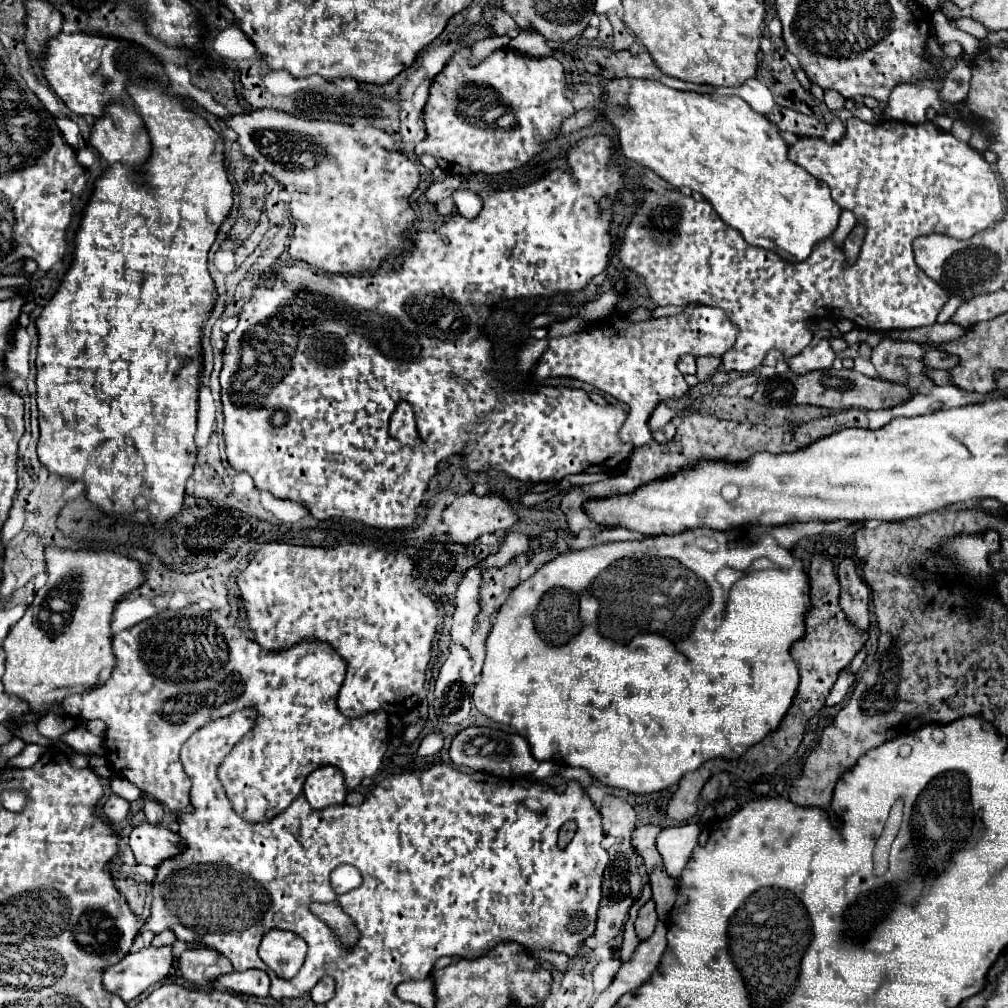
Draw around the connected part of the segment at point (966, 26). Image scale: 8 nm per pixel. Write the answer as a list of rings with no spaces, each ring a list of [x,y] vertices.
[[[963,16],[963,18],[959,18],[957,22],[957,28],[959,30],[963,30],[963,32],[967,32],[967,34],[971,34],[971,36],[975,36],[977,40],[983,40],[985,36],[987,36],[987,28],[983,28],[983,24],[979,24],[979,22],[975,22],[975,20],[971,20],[969,16]]]

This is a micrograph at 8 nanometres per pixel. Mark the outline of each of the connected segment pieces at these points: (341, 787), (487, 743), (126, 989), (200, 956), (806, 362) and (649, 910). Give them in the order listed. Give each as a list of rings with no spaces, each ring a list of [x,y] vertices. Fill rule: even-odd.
[[[321,766],[305,782],[305,798],[315,810],[323,810],[327,806],[343,804],[347,796],[347,786],[343,782],[343,774],[337,768]]]
[[[465,728],[461,730],[451,744],[451,762],[457,766],[467,766],[471,770],[477,772],[489,772],[493,776],[503,776],[503,778],[519,778],[519,776],[527,776],[533,780],[545,780],[553,774],[559,772],[557,764],[551,762],[537,762],[531,756],[529,744],[527,740],[523,740],[523,736],[519,734],[507,734],[507,742],[505,742],[505,732],[497,730],[497,728]]]
[[[171,946],[141,948],[105,970],[103,986],[117,994],[123,1002],[131,1002],[141,992],[163,980],[171,970],[173,960],[175,956]]]
[[[189,948],[179,958],[179,970],[191,984],[205,986],[223,974],[233,972],[231,962],[211,948]]]
[[[813,340],[803,352],[795,354],[795,358],[789,358],[787,364],[791,372],[795,374],[807,374],[813,370],[827,370],[831,368],[835,360],[835,352],[831,350],[827,340]]]
[[[651,898],[649,902],[645,902],[639,908],[639,914],[637,914],[637,920],[635,920],[635,932],[637,932],[639,940],[649,938],[655,930],[655,924],[657,924],[657,912],[655,912],[655,902]]]

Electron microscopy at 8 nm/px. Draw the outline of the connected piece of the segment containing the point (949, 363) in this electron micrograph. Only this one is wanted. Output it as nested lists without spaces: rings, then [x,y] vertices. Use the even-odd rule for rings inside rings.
[[[927,348],[925,356],[923,356],[923,364],[929,368],[939,368],[939,370],[951,370],[953,366],[957,366],[957,356],[935,350],[935,348]]]

